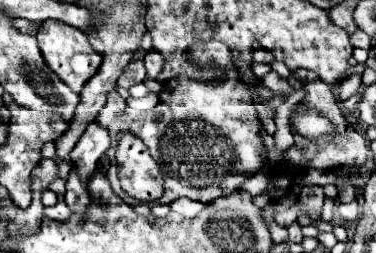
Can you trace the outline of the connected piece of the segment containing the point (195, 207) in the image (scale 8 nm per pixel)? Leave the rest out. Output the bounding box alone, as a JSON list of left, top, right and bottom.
[170,198,204,218]

